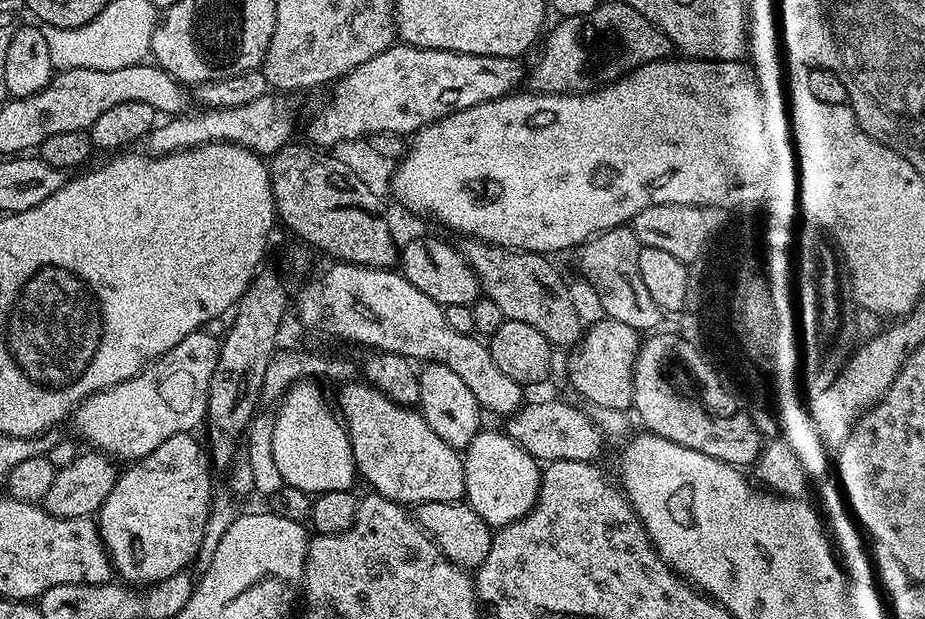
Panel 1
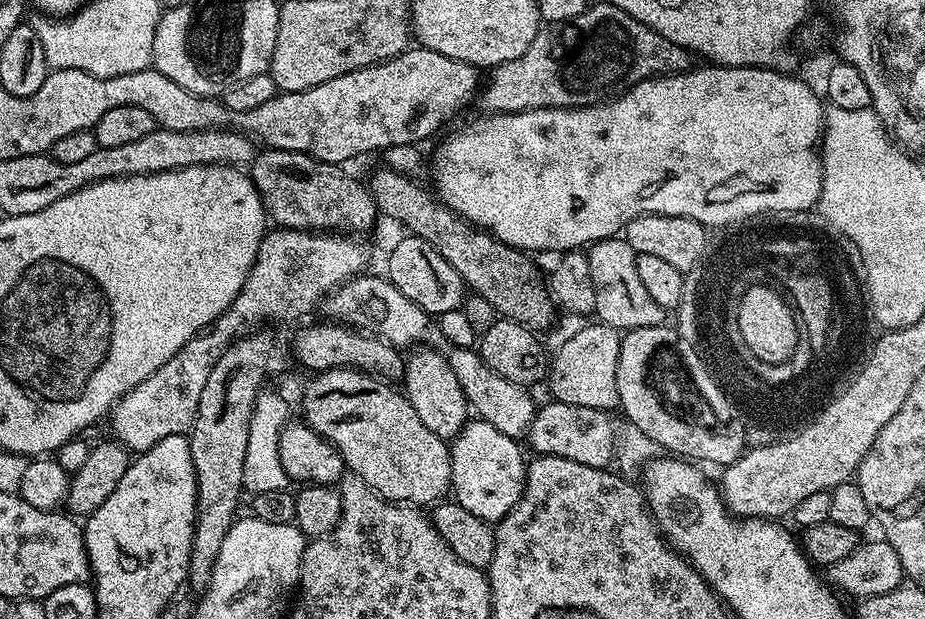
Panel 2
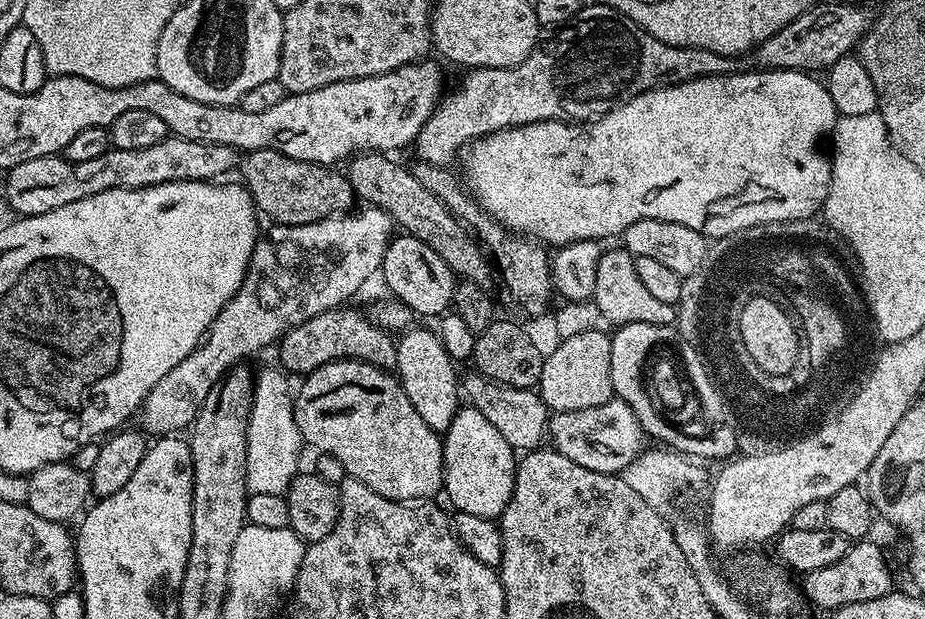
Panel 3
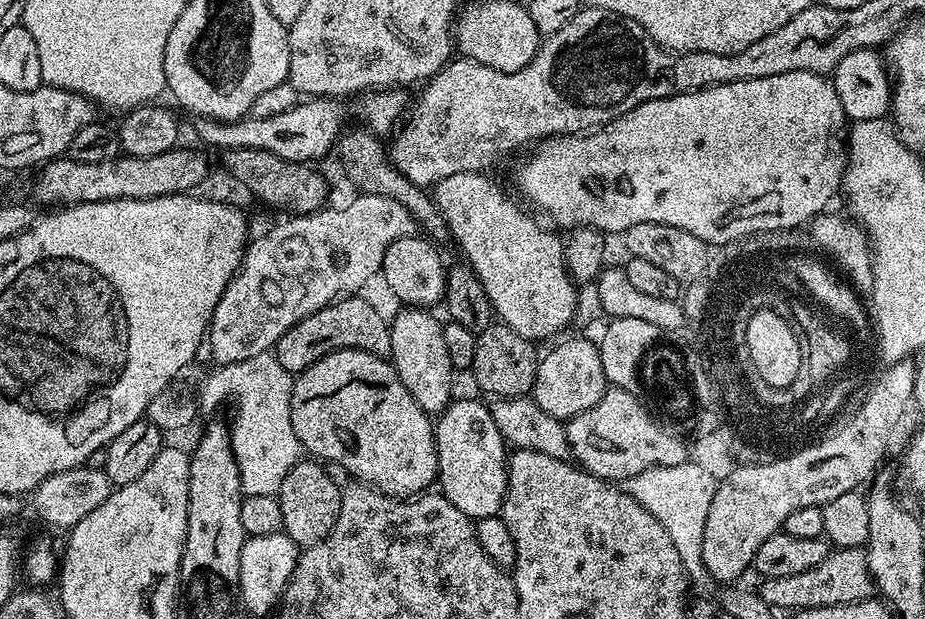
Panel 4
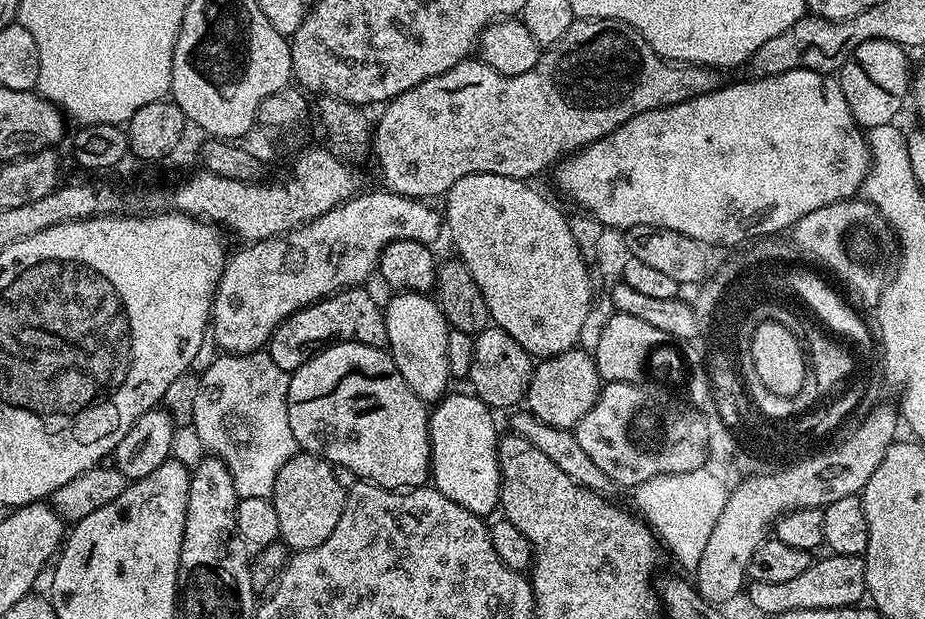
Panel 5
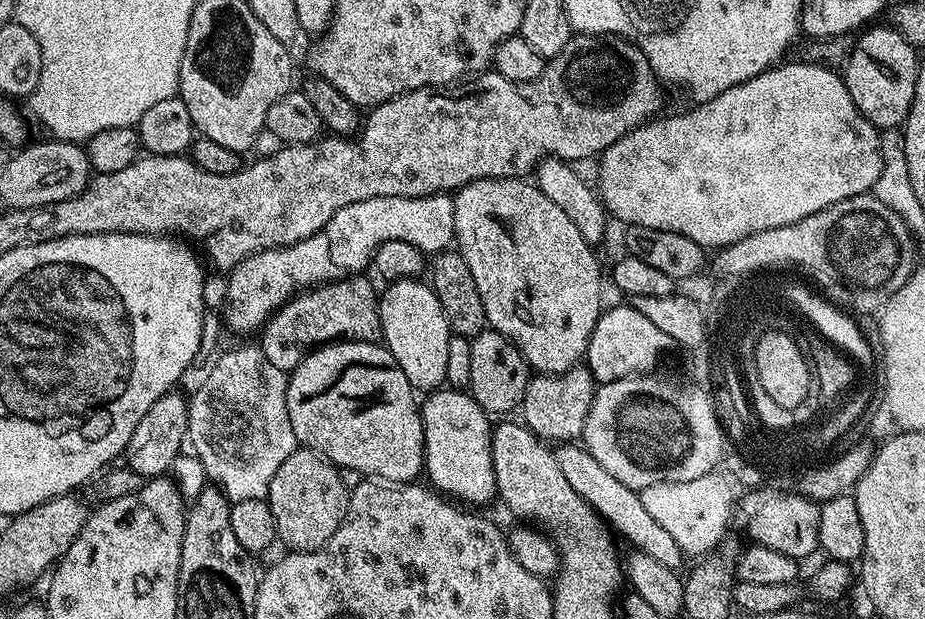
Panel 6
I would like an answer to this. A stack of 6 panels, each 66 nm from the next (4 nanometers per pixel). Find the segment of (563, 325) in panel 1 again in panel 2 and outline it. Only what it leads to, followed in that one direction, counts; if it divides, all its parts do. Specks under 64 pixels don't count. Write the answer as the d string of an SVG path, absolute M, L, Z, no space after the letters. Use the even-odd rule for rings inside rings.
M380 166L380 169L372 176L370 191L376 203L377 213L381 217L393 216L398 223L408 227L405 229L411 235L430 242L430 246L434 246L434 250L438 250L438 254L442 254L442 258L446 258L446 262L450 262L450 266L454 266L454 270L458 270L458 274L464 280L465 289L469 293L486 298L486 302L490 302L490 306L494 306L497 317L526 324L533 330L541 330L540 328L546 327L551 322L554 301L548 291L545 277L542 272L540 276L539 270L528 261L531 259L519 248L512 248L508 244L503 244L491 232L478 230L475 224L469 224L456 212L452 212L444 205L444 201L433 195L429 189L428 193L420 185L420 182L411 176L404 176L401 172L395 172L393 168Z

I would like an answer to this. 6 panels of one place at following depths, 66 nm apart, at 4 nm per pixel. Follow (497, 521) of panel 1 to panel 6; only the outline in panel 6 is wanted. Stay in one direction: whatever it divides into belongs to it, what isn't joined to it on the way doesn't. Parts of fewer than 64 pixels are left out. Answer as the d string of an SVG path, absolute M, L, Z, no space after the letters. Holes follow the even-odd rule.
M444 386L423 397L420 417L424 427L424 472L432 479L431 487L449 497L457 496L452 497L457 501L465 500L460 502L468 506L495 501L498 493L492 465L493 425L488 424L489 413L484 412L467 391Z

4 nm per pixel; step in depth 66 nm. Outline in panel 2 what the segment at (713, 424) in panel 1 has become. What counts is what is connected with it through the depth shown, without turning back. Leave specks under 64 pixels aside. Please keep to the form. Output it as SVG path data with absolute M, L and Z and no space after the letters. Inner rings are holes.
M667 323L658 326L642 326L629 328L621 335L618 350L618 398L619 411L624 411L627 423L638 429L646 438L656 445L657 449L666 451L676 458L683 458L689 462L704 464L733 464L746 451L743 430L739 426L720 426L715 432L704 424L695 424L695 419L672 420L660 404L656 404L656 396L644 388L644 360L648 360L648 352L660 344L660 340L678 340L677 329Z

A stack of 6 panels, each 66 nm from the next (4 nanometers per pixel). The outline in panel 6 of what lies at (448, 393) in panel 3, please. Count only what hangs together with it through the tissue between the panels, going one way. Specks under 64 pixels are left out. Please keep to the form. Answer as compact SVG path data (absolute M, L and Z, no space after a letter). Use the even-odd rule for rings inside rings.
M423 279L393 280L383 289L380 301L380 335L388 353L398 362L402 374L413 389L427 394L446 381L446 349L454 334L446 322L442 302L434 294L431 283Z

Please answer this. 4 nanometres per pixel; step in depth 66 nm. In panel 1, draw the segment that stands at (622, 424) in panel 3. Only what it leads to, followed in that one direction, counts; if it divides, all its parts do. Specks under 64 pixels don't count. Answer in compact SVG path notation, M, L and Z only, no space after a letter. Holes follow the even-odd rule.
M540 400L537 404L525 403L507 417L506 434L511 440L522 446L538 462L553 460L595 461L596 451L600 448L602 433L596 427L595 420L587 411L575 408L572 404L563 404L560 400Z

